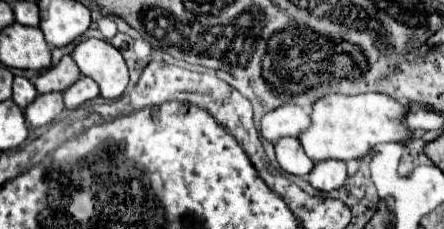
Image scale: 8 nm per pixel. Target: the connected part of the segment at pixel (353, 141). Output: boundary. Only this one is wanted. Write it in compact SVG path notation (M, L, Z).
M328 94L314 102L310 114L310 128L304 130L298 140L304 146L304 152L312 158L312 162L322 160L352 160L366 156L376 144L382 142L402 142L410 138L410 130L402 126L402 118L406 116L406 108L390 98L388 94Z

